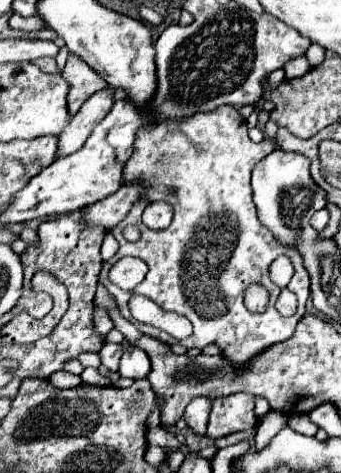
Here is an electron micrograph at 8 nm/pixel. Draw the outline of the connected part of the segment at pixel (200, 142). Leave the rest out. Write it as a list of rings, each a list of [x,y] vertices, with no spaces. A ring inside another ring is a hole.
[[[223,105],[211,113],[197,113],[197,117],[187,119],[179,125],[155,125],[139,129],[135,139],[135,153],[127,161],[127,171],[123,181],[133,181],[143,177],[143,169],[153,169],[149,175],[155,181],[157,173],[163,171],[163,183],[153,183],[147,189],[147,201],[167,201],[173,207],[173,221],[163,231],[153,231],[141,223],[143,201],[139,201],[131,213],[113,229],[115,239],[119,241],[119,251],[113,259],[103,263],[99,273],[99,283],[117,299],[121,315],[139,327],[143,333],[171,345],[173,337],[161,329],[155,329],[147,323],[133,319],[127,303],[131,295],[145,295],[155,301],[165,311],[175,311],[185,315],[193,323],[193,333],[181,341],[183,347],[217,345],[221,355],[235,367],[247,367],[259,353],[269,349],[275,343],[287,341],[303,317],[305,301],[309,297],[309,273],[303,265],[303,257],[295,247],[279,243],[273,233],[261,225],[257,209],[253,203],[251,191],[251,171],[265,159],[273,149],[271,139],[253,143],[247,135],[247,123],[235,107]],[[125,225],[137,225],[141,239],[129,243],[123,237]],[[211,225],[235,225],[237,235],[211,235]],[[125,255],[143,259],[149,265],[147,277],[133,289],[123,291],[109,283],[107,273],[115,261]],[[287,255],[295,267],[295,275],[289,281],[287,289],[297,295],[297,313],[289,319],[277,319],[275,301],[281,289],[269,279],[269,265],[279,257]],[[247,283],[261,283],[271,293],[265,313],[251,313],[243,305],[243,293]]]

